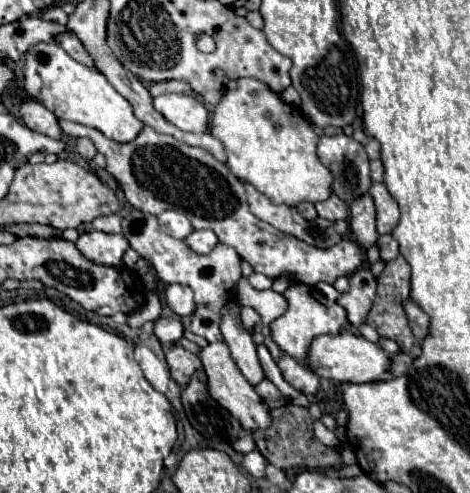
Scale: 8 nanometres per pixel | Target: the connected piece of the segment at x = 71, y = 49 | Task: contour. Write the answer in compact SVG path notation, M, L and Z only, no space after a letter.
M64 31L64 33L56 35L54 41L56 41L72 59L76 59L76 61L80 61L80 63L84 63L84 65L88 65L88 67L94 67L94 65L92 65L92 59L88 57L88 53L86 53L86 49L84 49L84 45L80 43L80 39L78 39L74 33Z

